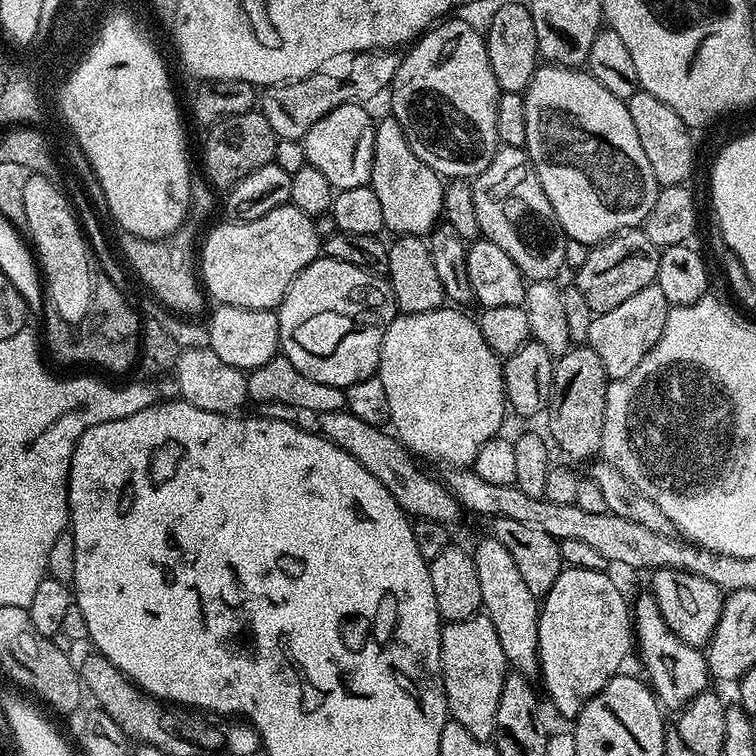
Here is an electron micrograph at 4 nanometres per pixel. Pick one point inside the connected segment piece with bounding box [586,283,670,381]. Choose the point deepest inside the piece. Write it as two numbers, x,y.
621,337

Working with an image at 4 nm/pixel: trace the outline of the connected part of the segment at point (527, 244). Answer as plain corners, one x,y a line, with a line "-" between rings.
497,148
490,166
472,180
472,189
481,237
506,250
529,281
555,281
564,268
566,237
554,214
554,206
550,206
550,198
546,198
546,190
542,190
542,182
538,182
527,151

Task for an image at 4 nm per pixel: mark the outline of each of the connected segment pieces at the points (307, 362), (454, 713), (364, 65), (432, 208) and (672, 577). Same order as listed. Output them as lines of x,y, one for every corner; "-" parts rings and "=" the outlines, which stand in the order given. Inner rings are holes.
318,258
302,269
294,282
290,282
284,300
278,305
280,352
299,372
306,374
306,378
314,378
314,382
326,382
326,386
338,386
347,390
354,382
362,382
377,375
380,343
397,315
392,287
383,275
350,266
350,262
=
483,614
468,620
453,620
440,629
444,693
451,719
457,720
474,738
491,741
496,734
498,698
502,698
502,682
510,665
498,643
498,630
=
385,50
378,58
372,58
372,56
360,58
360,64
356,64
349,78
332,78
326,70
321,70
305,79
271,85
263,91
260,110
267,118
277,139
303,139
309,132
310,126
318,122
319,118
324,117
330,110
344,104
364,103
378,91
389,87
396,76
399,61
397,53
=
393,116
376,124
374,158
370,187
378,194
385,229
392,234
423,237
431,233
442,216
442,194
445,181
414,150
410,150
402,126
=
657,568
651,576
650,591
658,602
658,610
662,612
666,626
670,626
670,630
690,647
703,649
718,626
718,618
724,605
722,589
698,574
683,572
678,568

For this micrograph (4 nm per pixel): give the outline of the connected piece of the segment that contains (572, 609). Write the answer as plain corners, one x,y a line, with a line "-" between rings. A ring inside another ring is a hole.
565,567
558,574
554,586
542,598
540,625
538,626
538,650
540,651
539,679
544,679
544,688
552,704
568,718
577,714
621,671
624,655
634,648
634,621
629,601
624,601
620,588
608,577
607,571
582,570

